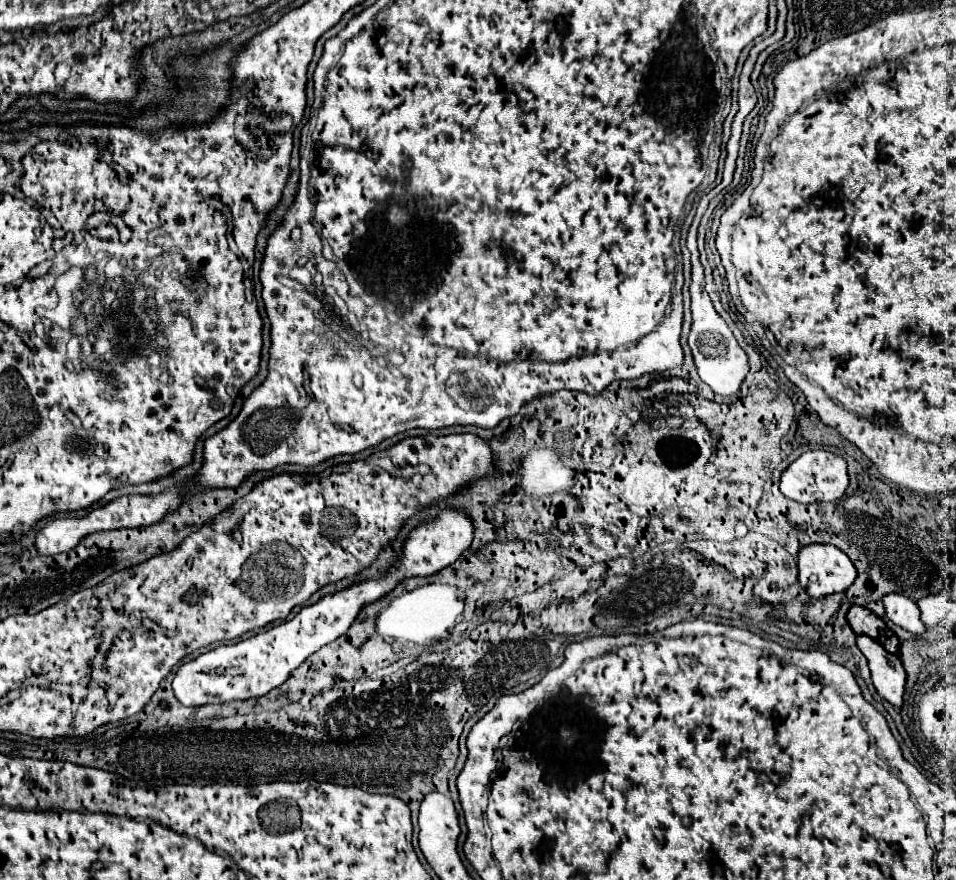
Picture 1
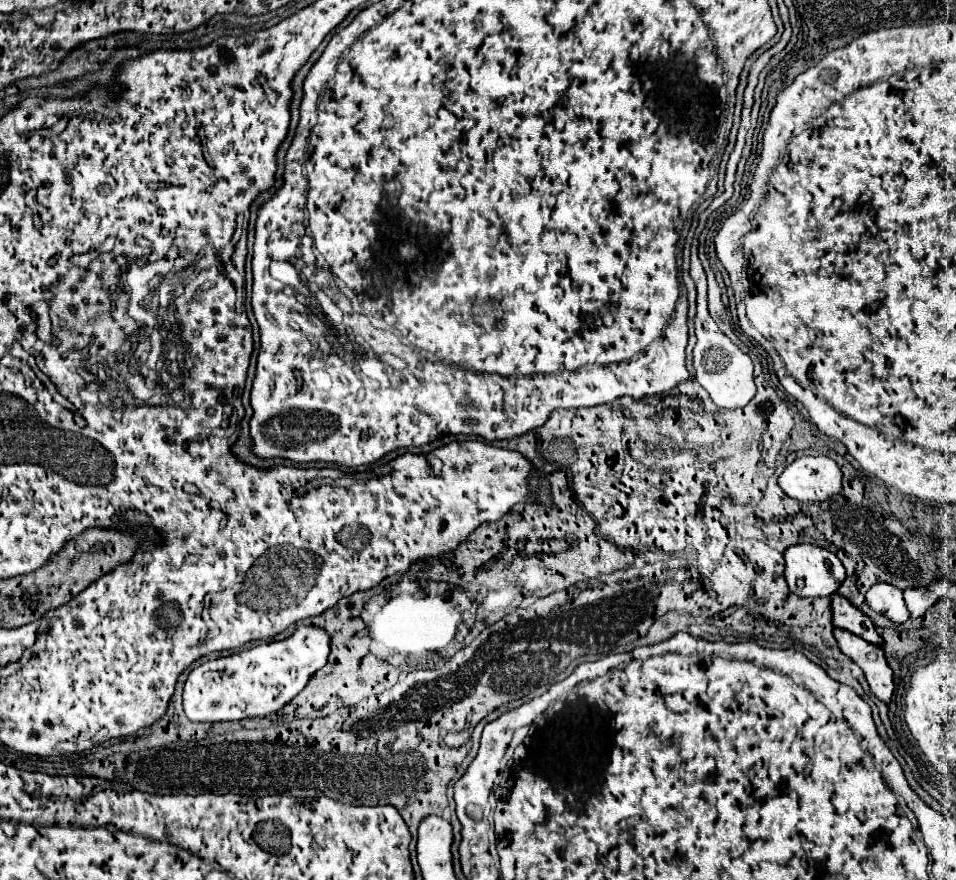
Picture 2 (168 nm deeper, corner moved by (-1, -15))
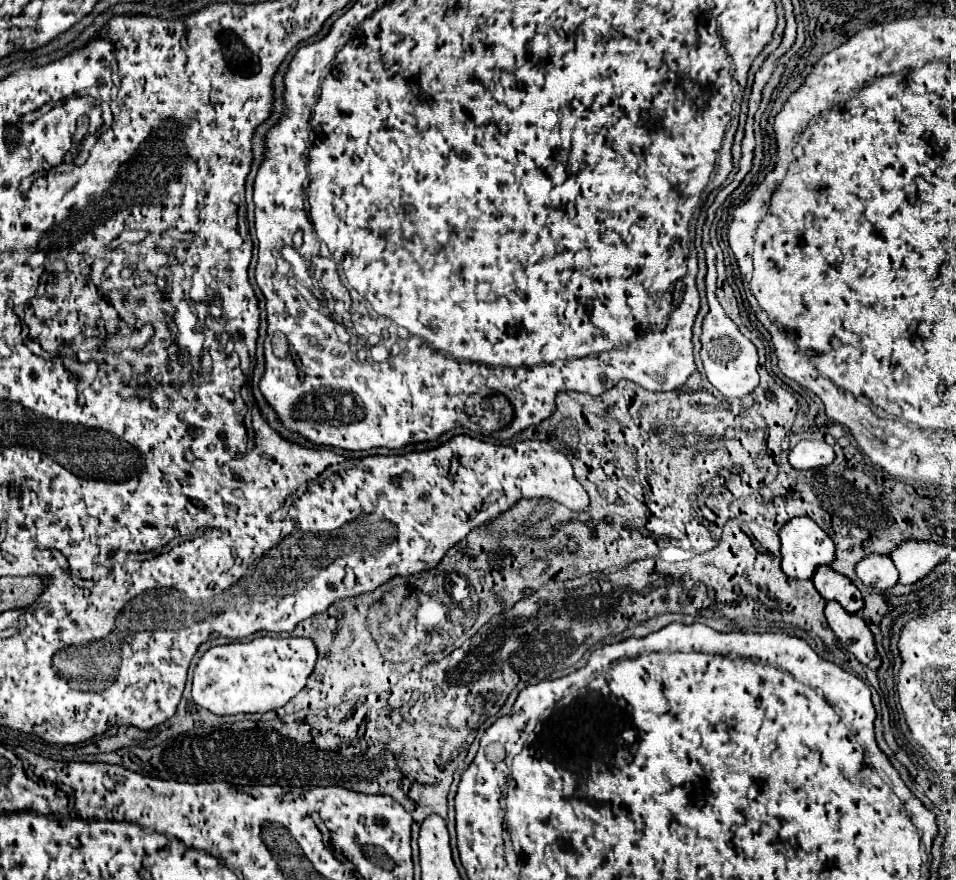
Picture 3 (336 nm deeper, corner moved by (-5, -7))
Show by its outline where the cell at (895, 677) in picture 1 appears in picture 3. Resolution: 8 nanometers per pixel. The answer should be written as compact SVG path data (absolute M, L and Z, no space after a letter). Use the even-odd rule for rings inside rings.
M828 600L824 608L824 616L832 632L838 636L844 650L854 654L864 666L872 670L876 670L882 664L874 646L874 636L858 614L850 614L838 602Z

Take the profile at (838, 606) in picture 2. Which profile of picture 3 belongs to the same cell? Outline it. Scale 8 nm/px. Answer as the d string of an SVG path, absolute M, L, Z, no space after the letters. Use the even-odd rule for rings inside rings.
M818 566L814 570L812 576L812 584L816 586L818 594L824 600L836 600L842 604L844 610L856 614L862 608L862 594L860 590L854 586L854 582L842 574L838 574L836 570L832 570L830 566Z

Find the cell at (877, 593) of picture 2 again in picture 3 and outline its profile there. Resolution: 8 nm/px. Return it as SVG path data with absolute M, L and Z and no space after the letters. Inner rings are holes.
M866 554L856 566L856 576L866 584L876 588L878 592L894 586L898 582L898 570L886 554Z

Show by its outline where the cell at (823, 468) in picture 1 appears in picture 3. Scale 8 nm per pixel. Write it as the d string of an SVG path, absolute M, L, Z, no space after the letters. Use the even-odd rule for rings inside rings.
M800 440L790 450L790 464L794 468L820 468L834 460L834 450L824 440Z

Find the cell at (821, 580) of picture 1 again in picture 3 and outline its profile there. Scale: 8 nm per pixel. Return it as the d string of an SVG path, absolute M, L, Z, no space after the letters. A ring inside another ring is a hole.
M790 518L780 530L780 566L784 574L810 580L814 568L834 560L834 544L810 518Z

